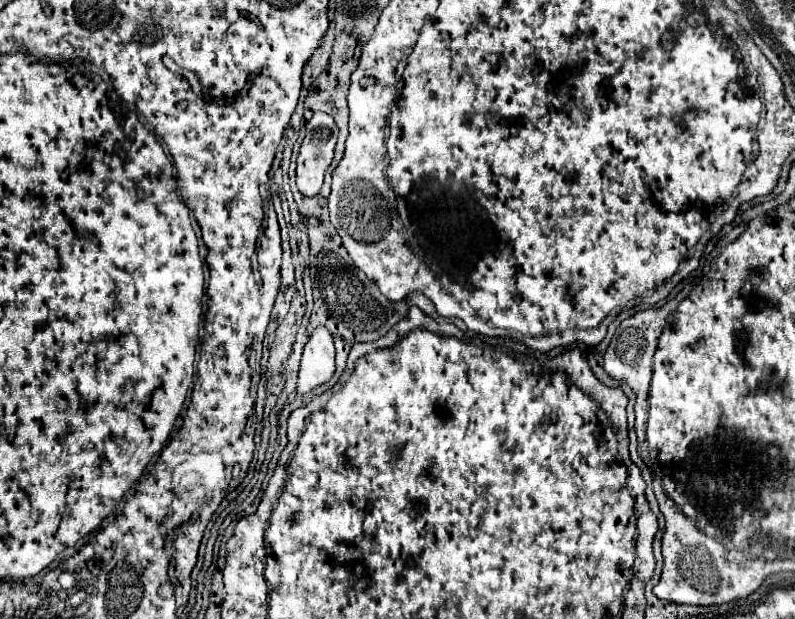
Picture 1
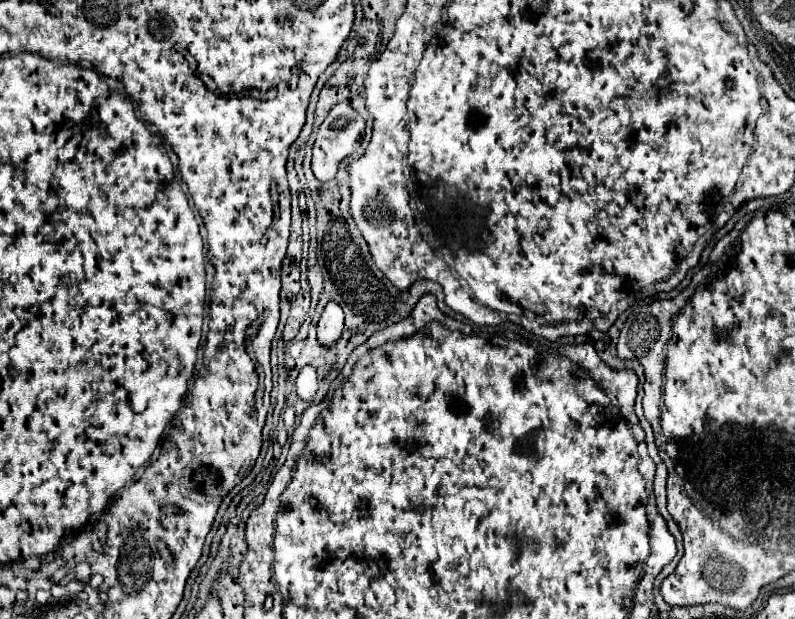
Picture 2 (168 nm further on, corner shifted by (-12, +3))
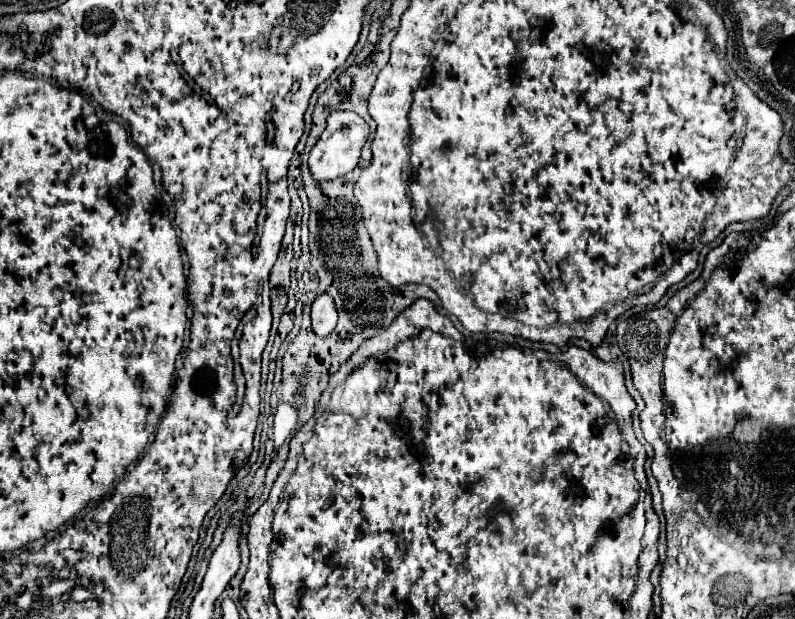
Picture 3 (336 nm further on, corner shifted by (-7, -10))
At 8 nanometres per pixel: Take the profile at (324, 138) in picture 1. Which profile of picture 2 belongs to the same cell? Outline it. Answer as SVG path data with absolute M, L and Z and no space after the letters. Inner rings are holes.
M336 104L330 110L328 118L322 122L322 126L318 130L318 138L312 148L312 172L320 182L328 182L336 176L340 162L346 156L350 156L354 148L358 148L362 144L364 130L366 130L366 120L350 104Z

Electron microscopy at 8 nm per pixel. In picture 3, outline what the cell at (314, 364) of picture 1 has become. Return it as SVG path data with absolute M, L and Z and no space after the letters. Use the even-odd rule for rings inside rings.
M325 293L319 295L311 305L311 323L317 337L327 337L337 325L337 309L333 299Z

